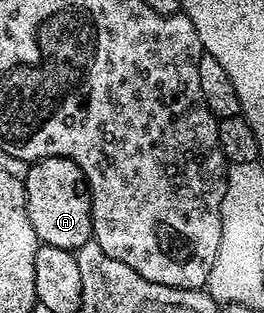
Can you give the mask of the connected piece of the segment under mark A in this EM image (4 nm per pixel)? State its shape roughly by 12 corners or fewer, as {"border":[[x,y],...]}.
{"border":[[38,159],[23,182],[41,243],[76,252],[93,239],[83,169]]}

